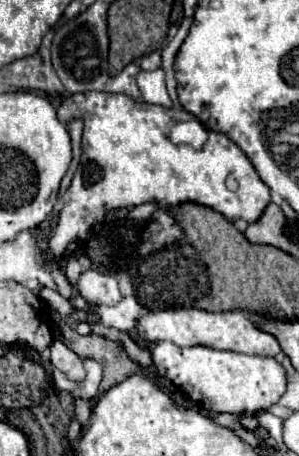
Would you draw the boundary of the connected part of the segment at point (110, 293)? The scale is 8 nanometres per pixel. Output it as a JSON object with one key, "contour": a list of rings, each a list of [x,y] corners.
{"contour":[[[93,269],[85,271],[79,277],[77,291],[89,305],[117,305],[121,301],[117,277],[111,273],[99,273]]]}

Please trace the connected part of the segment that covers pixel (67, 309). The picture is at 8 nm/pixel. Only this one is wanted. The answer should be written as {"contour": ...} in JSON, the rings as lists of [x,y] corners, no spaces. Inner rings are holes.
{"contour":[[[43,287],[38,294],[49,307],[53,307],[53,309],[57,309],[59,311],[59,315],[63,317],[63,319],[67,319],[69,317],[69,313],[73,311],[73,305],[65,299],[65,297],[61,297],[57,291],[53,291],[53,289],[47,289],[47,287]]]}

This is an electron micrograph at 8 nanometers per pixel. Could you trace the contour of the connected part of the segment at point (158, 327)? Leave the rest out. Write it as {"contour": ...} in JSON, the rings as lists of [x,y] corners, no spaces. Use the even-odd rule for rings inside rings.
{"contour":[[[165,309],[161,311],[149,311],[137,319],[137,337],[145,343],[159,343],[159,341],[171,341],[177,347],[193,347],[203,345],[211,349],[223,349],[223,351],[237,351],[247,355],[265,355],[275,357],[281,347],[269,333],[259,331],[243,311],[225,311],[225,313],[211,313],[203,309]]]}

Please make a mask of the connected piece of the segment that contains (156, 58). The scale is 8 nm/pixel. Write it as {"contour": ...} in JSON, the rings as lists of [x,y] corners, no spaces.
{"contour":[[[153,51],[153,53],[145,55],[145,57],[139,61],[139,67],[141,67],[143,71],[159,69],[159,67],[161,67],[161,55],[159,55],[159,51]]]}

